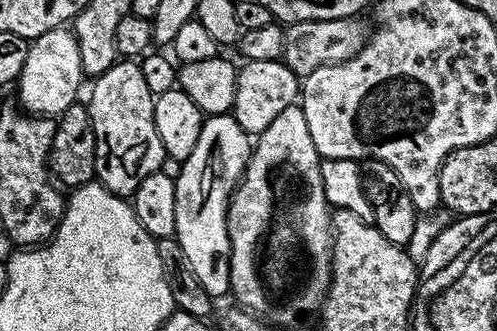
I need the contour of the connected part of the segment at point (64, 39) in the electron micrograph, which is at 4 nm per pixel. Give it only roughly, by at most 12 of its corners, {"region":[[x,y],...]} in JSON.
{"region":[[66,27],[30,41],[21,108],[57,118],[79,100],[80,47]]}

